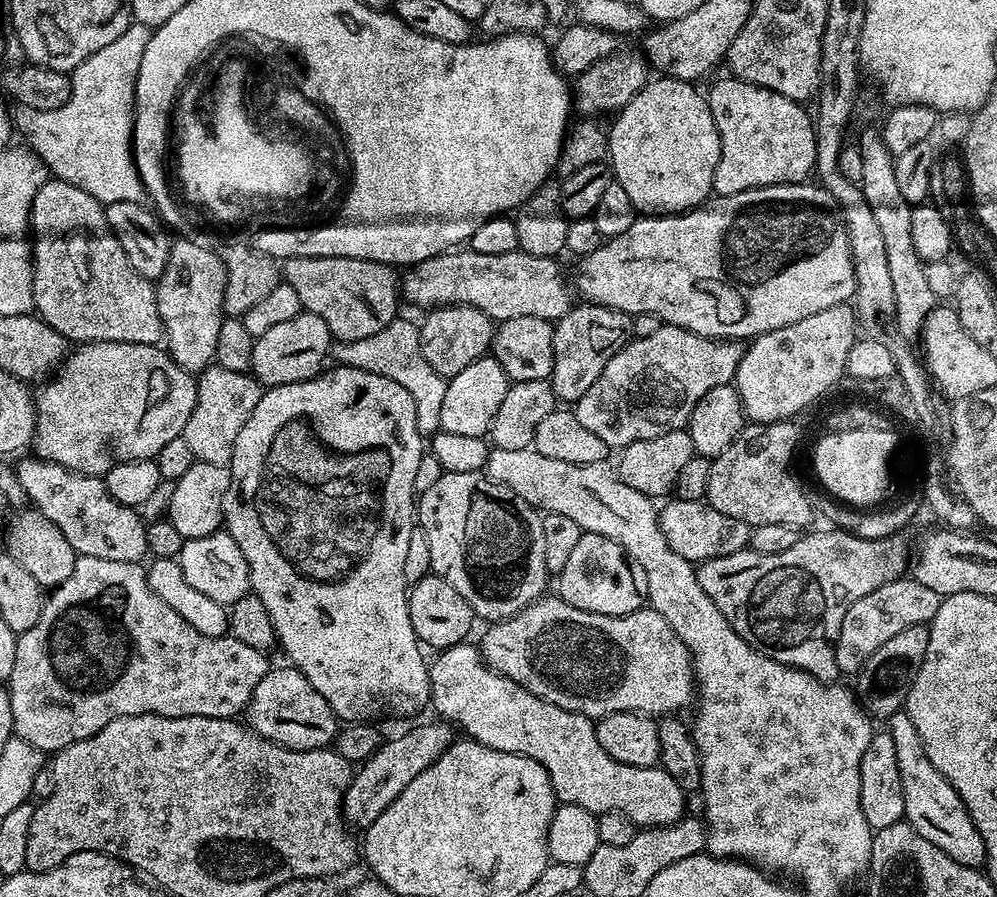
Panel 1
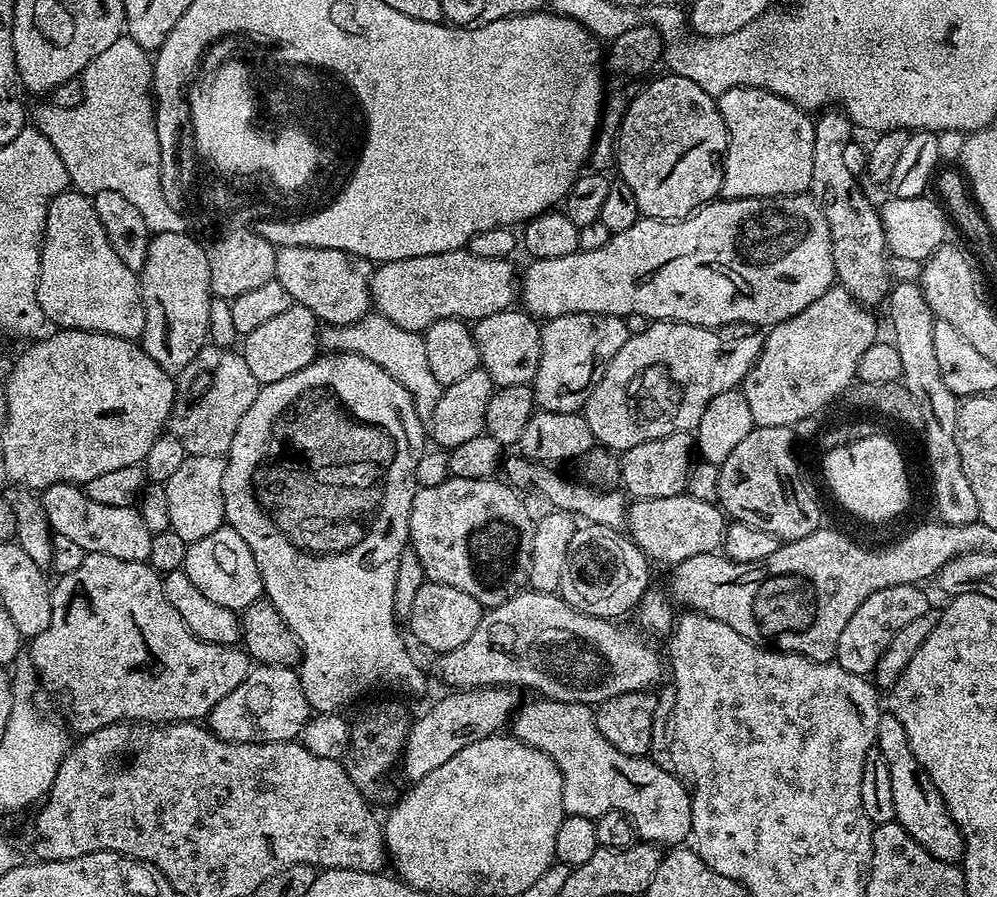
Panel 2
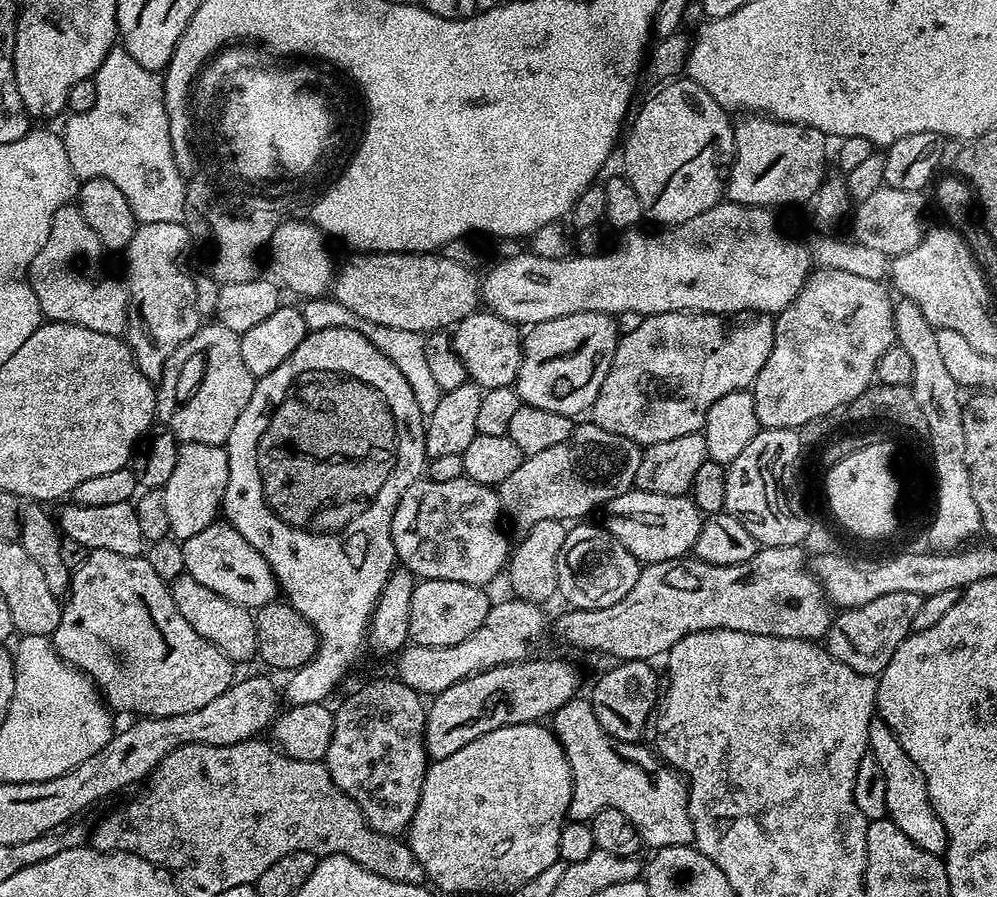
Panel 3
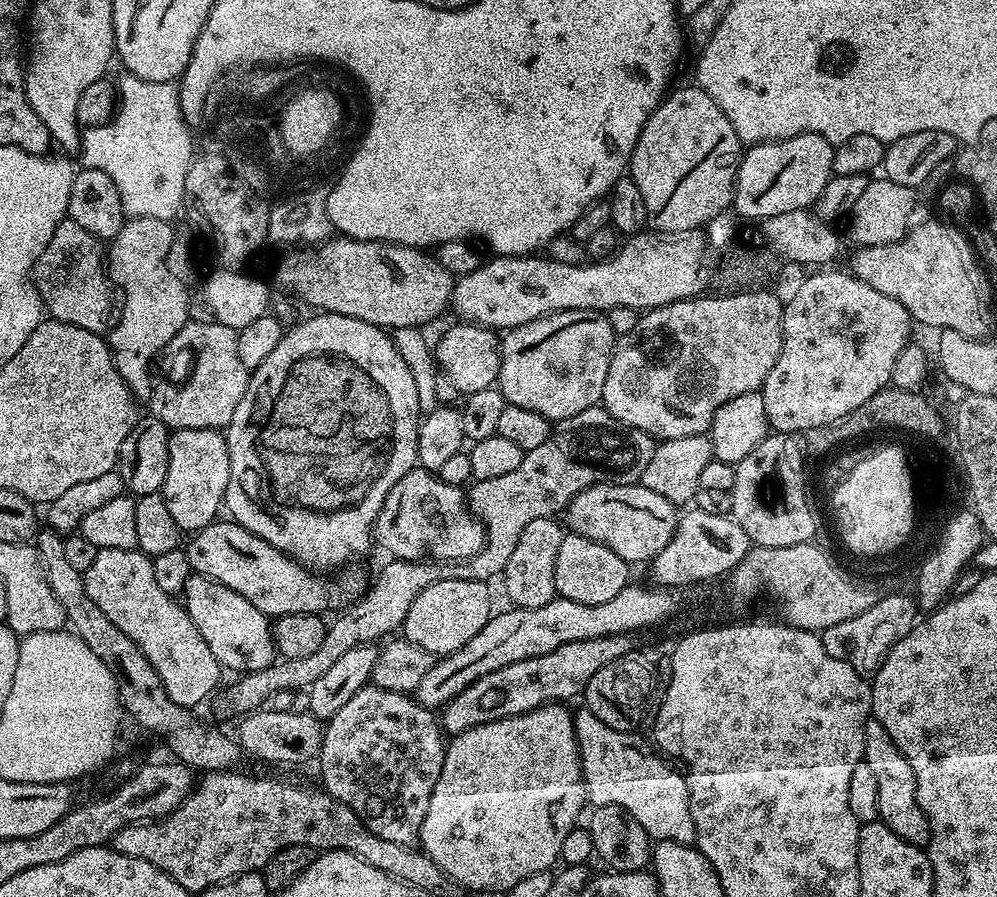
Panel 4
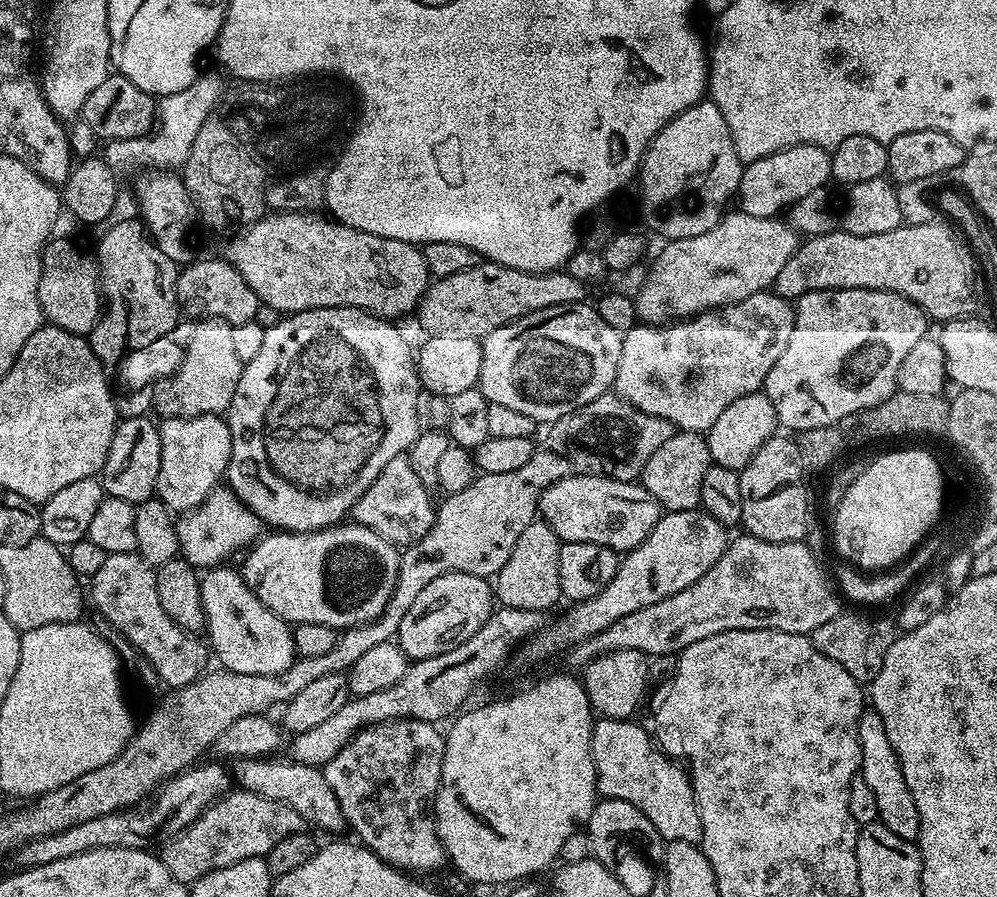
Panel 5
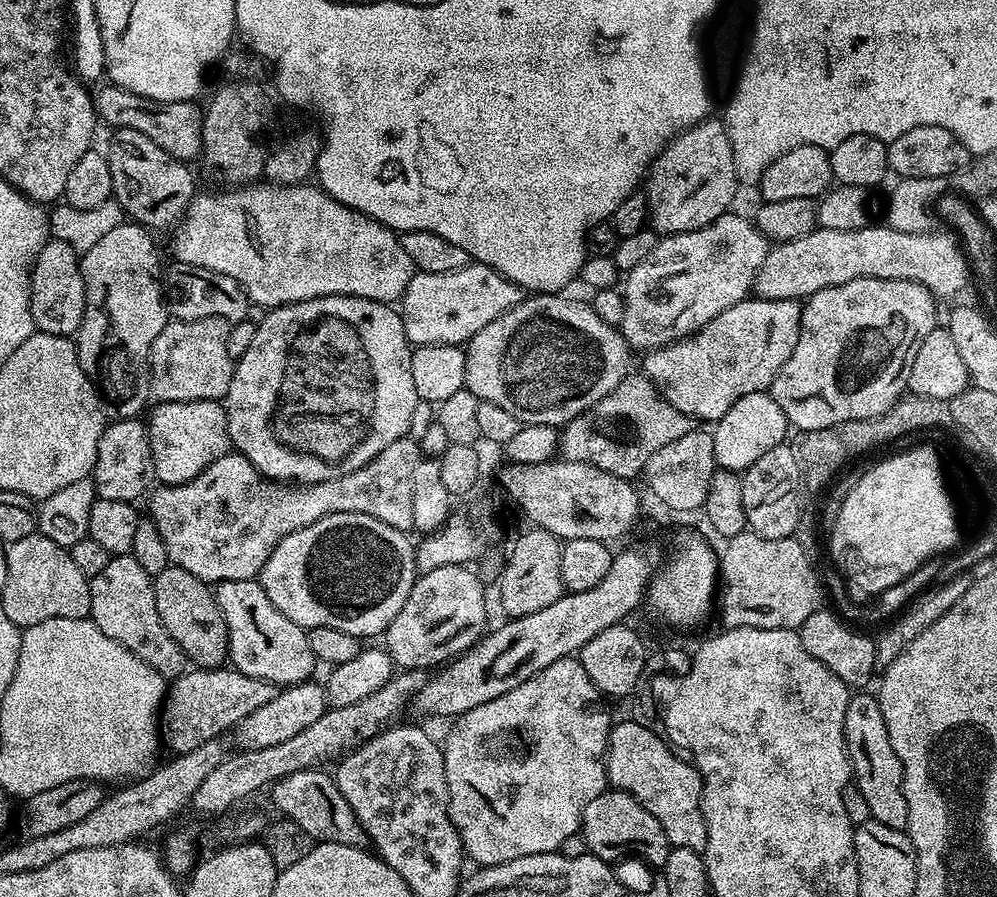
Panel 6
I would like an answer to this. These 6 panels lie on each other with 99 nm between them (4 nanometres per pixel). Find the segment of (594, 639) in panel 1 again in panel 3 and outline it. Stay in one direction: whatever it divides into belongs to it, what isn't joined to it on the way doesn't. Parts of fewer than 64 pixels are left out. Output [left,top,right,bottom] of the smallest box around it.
[395,598,544,698]

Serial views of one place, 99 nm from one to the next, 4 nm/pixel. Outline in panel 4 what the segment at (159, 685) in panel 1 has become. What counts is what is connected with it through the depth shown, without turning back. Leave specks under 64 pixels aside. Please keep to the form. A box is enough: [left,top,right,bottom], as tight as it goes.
[83,548,222,709]

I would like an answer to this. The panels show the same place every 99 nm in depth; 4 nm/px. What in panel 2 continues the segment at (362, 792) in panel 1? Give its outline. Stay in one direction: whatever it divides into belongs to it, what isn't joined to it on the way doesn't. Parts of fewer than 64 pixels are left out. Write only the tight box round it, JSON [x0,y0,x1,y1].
[402,686,522,782]

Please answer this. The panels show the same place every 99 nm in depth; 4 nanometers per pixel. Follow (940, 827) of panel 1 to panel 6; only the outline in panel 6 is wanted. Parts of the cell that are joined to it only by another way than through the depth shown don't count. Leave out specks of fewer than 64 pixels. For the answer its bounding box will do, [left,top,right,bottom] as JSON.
[844,694,910,832]

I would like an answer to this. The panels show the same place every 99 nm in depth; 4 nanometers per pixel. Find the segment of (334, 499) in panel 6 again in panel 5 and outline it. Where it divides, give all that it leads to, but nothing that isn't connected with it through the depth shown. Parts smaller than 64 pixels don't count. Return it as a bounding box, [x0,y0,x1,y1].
[176,455,437,570]

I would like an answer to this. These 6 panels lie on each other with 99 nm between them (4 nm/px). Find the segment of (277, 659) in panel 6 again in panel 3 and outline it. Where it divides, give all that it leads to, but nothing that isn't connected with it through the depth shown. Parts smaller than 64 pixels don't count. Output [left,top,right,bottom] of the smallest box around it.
[170,574,256,662]

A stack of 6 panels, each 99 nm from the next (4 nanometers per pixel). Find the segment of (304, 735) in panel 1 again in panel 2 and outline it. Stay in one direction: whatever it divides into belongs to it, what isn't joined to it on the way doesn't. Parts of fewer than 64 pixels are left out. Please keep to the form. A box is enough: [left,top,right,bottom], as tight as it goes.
[206,666,310,744]

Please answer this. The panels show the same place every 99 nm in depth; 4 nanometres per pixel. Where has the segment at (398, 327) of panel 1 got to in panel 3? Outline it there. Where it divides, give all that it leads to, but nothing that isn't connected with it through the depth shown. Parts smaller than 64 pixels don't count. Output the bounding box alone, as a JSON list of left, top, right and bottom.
[299,297,441,414]

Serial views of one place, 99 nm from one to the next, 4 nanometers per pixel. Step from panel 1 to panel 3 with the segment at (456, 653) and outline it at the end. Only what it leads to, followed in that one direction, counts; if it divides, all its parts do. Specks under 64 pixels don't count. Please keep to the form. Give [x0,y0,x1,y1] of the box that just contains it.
[550,699,694,849]

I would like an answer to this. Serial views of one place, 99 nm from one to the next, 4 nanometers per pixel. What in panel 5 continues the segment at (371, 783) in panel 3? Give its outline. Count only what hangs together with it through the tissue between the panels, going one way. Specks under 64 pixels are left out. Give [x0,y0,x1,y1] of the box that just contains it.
[322,719,446,874]

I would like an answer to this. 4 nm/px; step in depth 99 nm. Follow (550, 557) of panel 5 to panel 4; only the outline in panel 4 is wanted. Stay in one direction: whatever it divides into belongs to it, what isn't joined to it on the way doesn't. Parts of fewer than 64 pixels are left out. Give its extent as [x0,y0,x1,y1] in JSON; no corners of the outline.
[502,516,566,608]

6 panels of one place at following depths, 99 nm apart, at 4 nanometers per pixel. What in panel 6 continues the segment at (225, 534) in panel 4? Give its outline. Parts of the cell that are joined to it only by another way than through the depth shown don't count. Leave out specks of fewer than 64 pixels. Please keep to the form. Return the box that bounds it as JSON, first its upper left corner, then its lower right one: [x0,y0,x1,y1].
[258,514,416,638]

